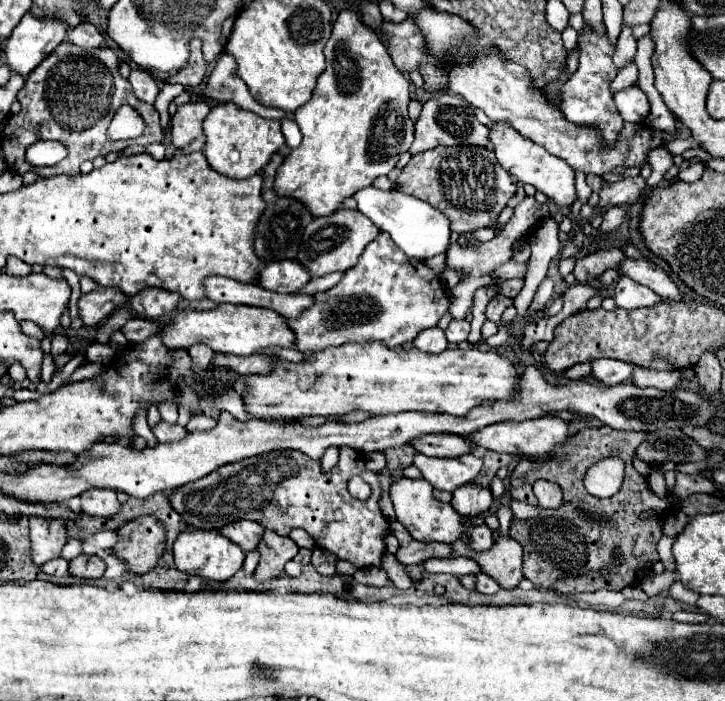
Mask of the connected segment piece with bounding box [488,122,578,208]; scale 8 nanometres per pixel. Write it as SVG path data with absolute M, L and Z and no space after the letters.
M492 122L490 128L490 144L494 148L496 160L502 164L502 168L512 174L518 182L524 184L532 184L536 190L544 192L554 204L558 204L560 208L570 206L578 196L576 196L576 188L574 188L574 170L560 158L552 156L550 152L546 152L540 144L534 144L532 140L524 138L516 128L512 128L512 124L508 122Z

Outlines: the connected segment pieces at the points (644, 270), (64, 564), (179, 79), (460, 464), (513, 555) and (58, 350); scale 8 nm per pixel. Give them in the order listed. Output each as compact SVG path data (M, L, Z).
M626 258L620 264L620 270L622 270L622 274L630 276L632 280L636 280L636 282L648 286L650 290L654 290L664 300L676 300L676 302L684 300L684 294L678 288L678 284L660 266L656 266L654 262Z
M54 558L54 560L50 560L50 562L46 562L46 564L42 564L40 568L46 572L46 574L54 574L54 576L66 576L68 574L68 560L66 558Z
M194 40L194 42L190 44L190 50L192 50L192 54L190 54L188 64L182 68L180 74L172 76L168 82L172 82L172 84L182 84L184 88L194 90L196 86L202 84L202 80L204 80L204 76L206 76L206 66L208 66L208 64L206 64L206 60L204 60L204 56L202 56L200 42Z
M416 454L414 466L436 490L454 492L458 486L476 480L482 470L482 460L474 454L460 458L428 458L424 454Z
M496 536L494 546L488 552L474 552L474 560L482 572L492 576L502 588L514 588L522 576L522 544L514 538Z
M56 332L56 336L52 336L52 350L50 350L50 354L52 354L54 358L58 358L60 354L66 352L66 348L68 348L66 336L64 336L62 332Z

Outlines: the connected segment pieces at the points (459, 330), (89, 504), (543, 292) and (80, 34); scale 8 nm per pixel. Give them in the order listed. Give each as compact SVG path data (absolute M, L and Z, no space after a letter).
M452 318L448 328L446 328L446 338L448 342L462 342L468 338L468 332L470 332L470 322L468 320L456 320Z
M88 488L80 494L82 500L82 510L86 514L94 516L112 516L120 510L120 502L116 498L114 490L104 490L104 488Z
M546 278L546 280L544 280L540 286L538 286L538 290L536 290L534 300L532 300L530 308L528 308L528 314L532 316L532 314L536 314L536 312L544 310L544 308L546 308L546 304L550 302L552 294L554 294L554 282L552 282L550 278Z
M80 22L76 28L68 30L68 40L80 48L98 48L104 44L102 32L90 22Z

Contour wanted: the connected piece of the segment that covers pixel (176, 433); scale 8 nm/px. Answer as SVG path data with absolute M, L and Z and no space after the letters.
M160 422L154 428L154 436L158 438L158 442L180 442L186 438L186 430L180 424L166 424Z

